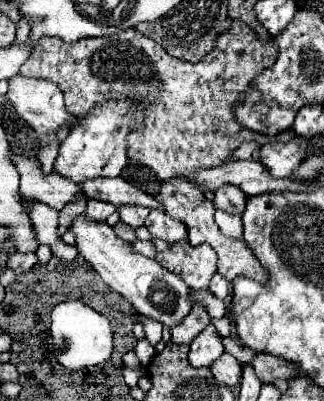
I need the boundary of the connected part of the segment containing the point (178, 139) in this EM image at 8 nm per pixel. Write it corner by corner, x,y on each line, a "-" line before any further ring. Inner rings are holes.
234,21
230,31
222,33
216,41
216,47
198,63
174,59
162,49
162,45
158,45
150,37
138,33
136,29
126,29
122,33
114,33
114,37
90,37
90,39
80,39
76,43
66,43
58,37
42,37
38,41
38,47
34,47
32,57
22,65
20,73
26,77
40,77
58,83
58,87
64,93
66,111
78,117
88,113
102,99
118,99
124,95
146,99
148,115
144,125
134,133
130,133
128,137
128,157
132,161
148,165
162,181
166,181
178,177
180,173
190,175
200,169
224,165
226,161
232,159
232,153
244,141
256,141
260,145
266,145
276,141
290,141
296,135
292,129
286,129
276,137
270,137
246,129
236,121
234,105
242,101
242,97
246,97
254,77
260,75
260,71
274,65
276,55
278,51
274,41
260,43
248,25
242,25
242,21

